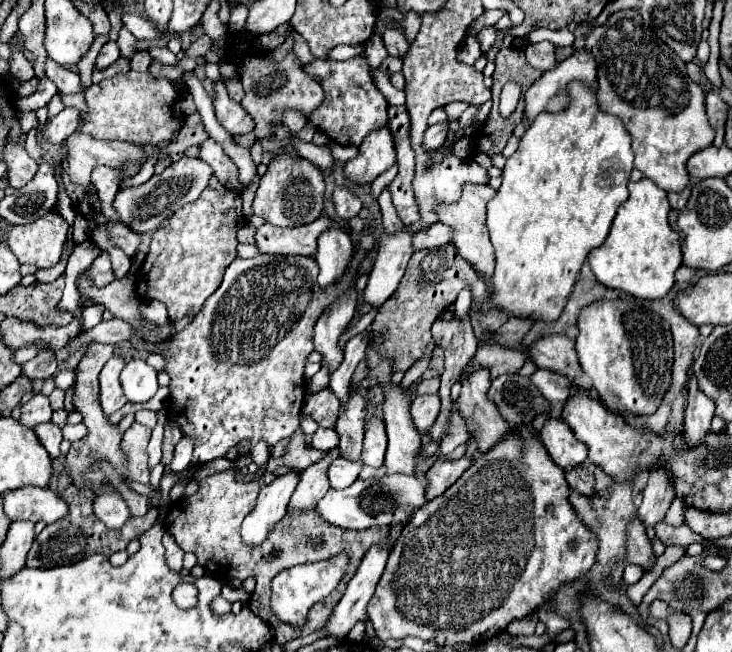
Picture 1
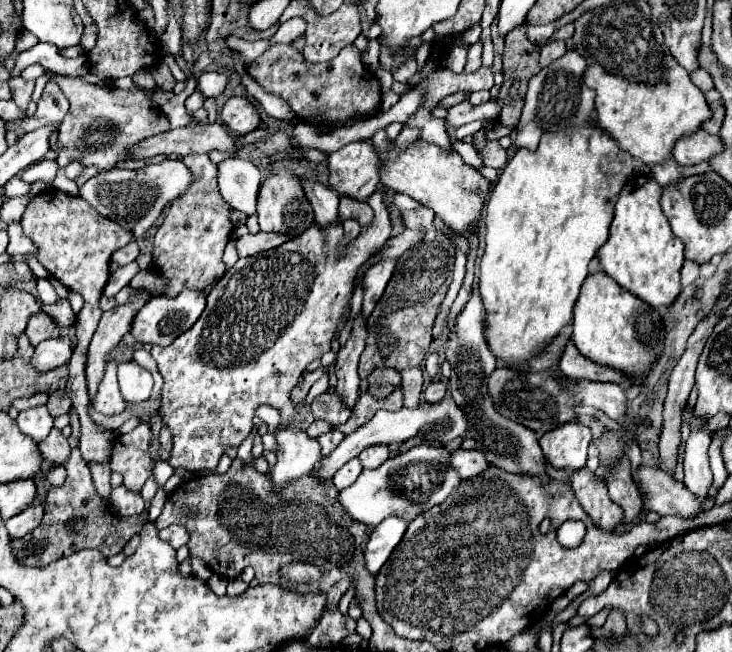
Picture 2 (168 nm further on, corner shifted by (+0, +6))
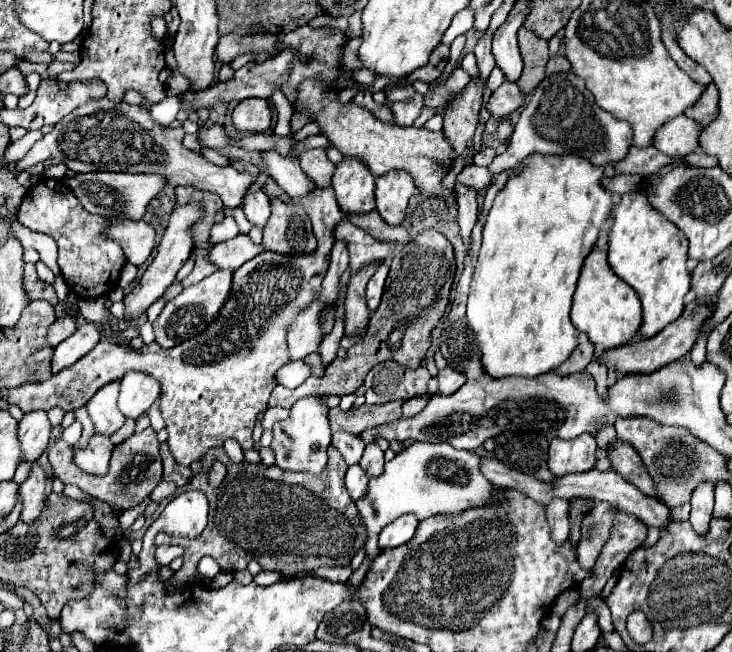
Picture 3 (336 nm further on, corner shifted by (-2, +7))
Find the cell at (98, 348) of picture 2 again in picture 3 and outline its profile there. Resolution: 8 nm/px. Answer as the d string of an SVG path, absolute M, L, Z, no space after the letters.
M186 204L186 206L176 208L172 212L170 222L168 222L168 226L164 230L164 236L162 236L162 240L160 240L160 244L156 248L156 256L154 256L152 264L146 268L146 272L142 274L142 278L138 280L134 290L124 296L124 306L126 306L124 308L124 320L126 322L138 320L148 310L148 306L154 304L164 294L164 290L174 282L178 270L186 264L186 260L188 260L188 256L192 252L192 236L190 236L188 230L200 216L202 216L202 208L198 204Z

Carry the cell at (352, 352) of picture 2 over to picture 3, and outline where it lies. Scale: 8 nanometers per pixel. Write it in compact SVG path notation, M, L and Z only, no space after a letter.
M376 262L370 264L368 268L360 270L356 276L350 278L346 291L346 338L354 338L354 336L362 336L362 330L368 326L370 320L370 312L366 306L366 285L368 278L374 274L376 270Z

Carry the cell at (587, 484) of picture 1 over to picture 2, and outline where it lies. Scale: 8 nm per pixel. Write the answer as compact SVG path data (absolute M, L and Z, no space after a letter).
M584 467L572 473L572 489L582 509L602 531L614 533L614 529L624 523L622 507L610 499L602 481L594 481L594 473L590 469Z

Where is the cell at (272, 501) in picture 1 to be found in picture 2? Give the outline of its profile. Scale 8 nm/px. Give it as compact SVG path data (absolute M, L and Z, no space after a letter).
M288 425L274 433L276 437L276 455L278 463L272 467L272 479L274 483L288 483L292 479L302 477L304 473L310 473L314 465L322 459L320 443L314 437L308 437L308 433L298 425Z

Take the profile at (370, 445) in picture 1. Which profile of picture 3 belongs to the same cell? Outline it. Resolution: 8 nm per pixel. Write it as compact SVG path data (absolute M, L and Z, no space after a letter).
M368 444L364 450L364 456L360 460L360 466L366 470L368 476L378 476L382 474L384 466L384 452L380 450L378 444Z

